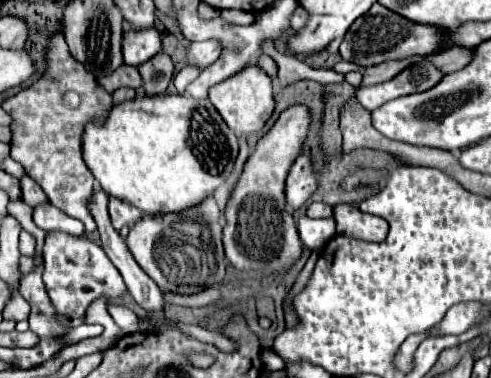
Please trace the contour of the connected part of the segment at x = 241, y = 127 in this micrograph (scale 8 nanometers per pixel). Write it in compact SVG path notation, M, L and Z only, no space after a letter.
M246 66L242 72L234 74L232 78L224 80L222 84L216 84L210 88L210 92L208 92L210 102L214 104L214 108L220 112L220 116L224 118L228 128L238 138L260 132L264 128L264 124L270 120L274 106L276 106L270 82L272 82L270 76L266 76L266 72L262 72L258 66Z

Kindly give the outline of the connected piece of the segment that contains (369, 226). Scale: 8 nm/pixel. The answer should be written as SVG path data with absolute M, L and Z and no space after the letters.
M336 204L334 206L336 232L358 236L370 242L382 242L388 234L388 224L372 214L362 214L356 206Z

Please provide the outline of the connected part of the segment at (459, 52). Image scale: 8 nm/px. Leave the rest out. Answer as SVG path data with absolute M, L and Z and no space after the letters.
M450 48L450 50L444 50L440 54L434 54L426 60L430 60L434 66L438 66L440 72L444 74L450 74L450 72L456 72L460 68L464 68L472 58L472 50L466 50L466 48Z

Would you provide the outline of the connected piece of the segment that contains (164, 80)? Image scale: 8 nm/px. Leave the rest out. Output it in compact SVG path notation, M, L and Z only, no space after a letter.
M158 52L152 60L144 62L140 68L142 76L142 94L144 96L160 96L166 92L168 82L172 80L172 60L164 52Z

